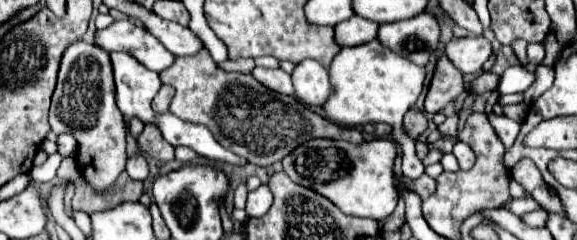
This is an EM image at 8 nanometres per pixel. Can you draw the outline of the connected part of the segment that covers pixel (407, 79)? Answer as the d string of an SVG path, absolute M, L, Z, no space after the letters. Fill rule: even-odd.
M378 39L356 47L344 47L330 65L330 83L334 93L322 109L332 123L338 123L342 127L390 123L394 127L394 139L398 139L398 143L404 147L402 173L408 179L418 179L424 173L424 165L416 157L414 139L410 139L402 131L402 119L406 111L416 103L424 85L424 77L424 67L404 59L402 55L396 55L394 51L388 51L388 47L380 45Z

